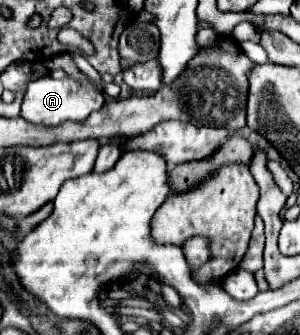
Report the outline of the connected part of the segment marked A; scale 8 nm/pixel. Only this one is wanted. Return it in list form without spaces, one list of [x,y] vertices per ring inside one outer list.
[[[51,76],[33,80],[25,92],[23,104],[21,104],[21,118],[33,124],[43,124],[43,126],[59,126],[67,120],[85,120],[91,112],[99,110],[103,106],[105,98],[101,92],[93,90],[91,86],[87,88],[85,84],[79,84],[75,78],[67,76],[61,80],[55,80]]]

